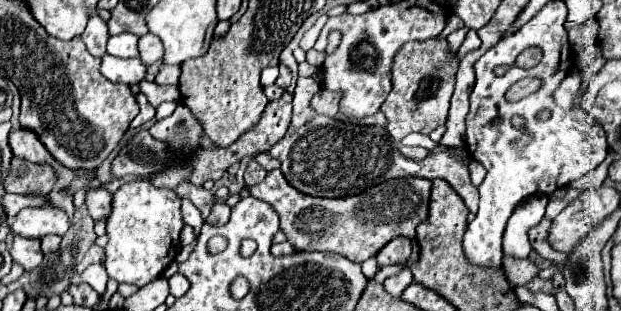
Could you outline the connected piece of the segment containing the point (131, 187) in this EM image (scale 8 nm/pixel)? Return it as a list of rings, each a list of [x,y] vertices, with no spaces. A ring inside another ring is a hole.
[[[150,181],[124,183],[114,193],[112,217],[108,219],[108,227],[106,227],[106,235],[110,239],[106,245],[106,263],[104,263],[108,277],[116,279],[118,283],[134,283],[136,287],[144,287],[156,277],[160,277],[162,271],[174,261],[174,257],[180,251],[180,231],[184,227],[180,205],[182,199],[174,191],[154,187]]]

